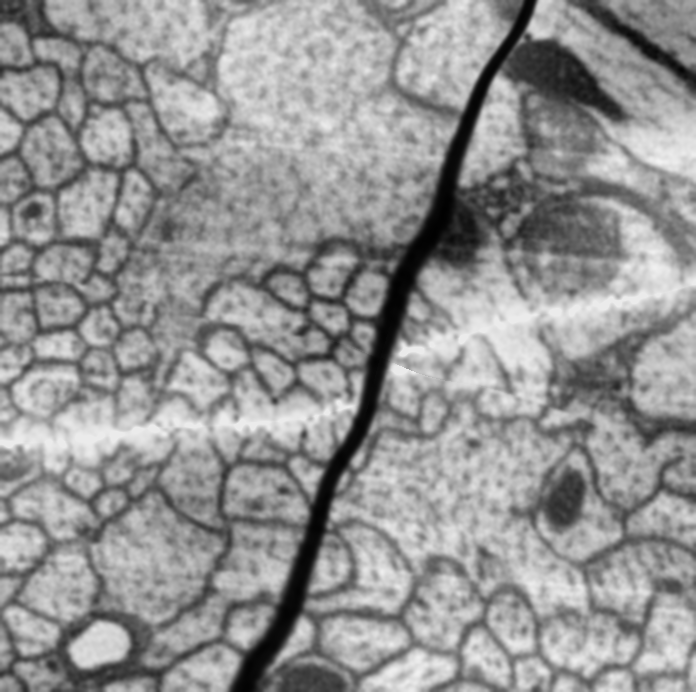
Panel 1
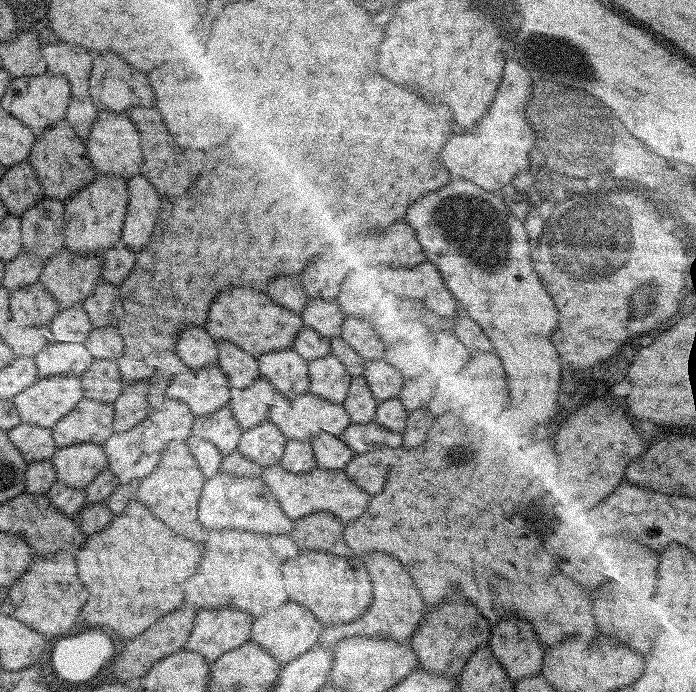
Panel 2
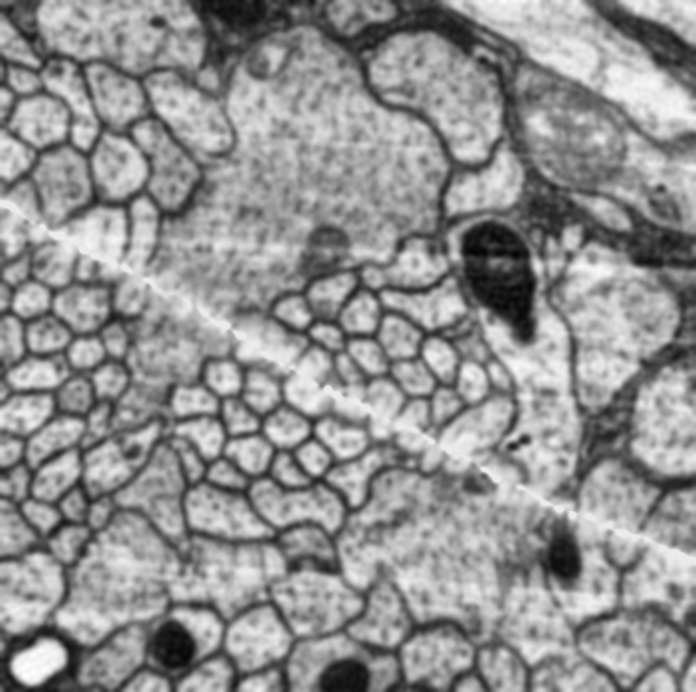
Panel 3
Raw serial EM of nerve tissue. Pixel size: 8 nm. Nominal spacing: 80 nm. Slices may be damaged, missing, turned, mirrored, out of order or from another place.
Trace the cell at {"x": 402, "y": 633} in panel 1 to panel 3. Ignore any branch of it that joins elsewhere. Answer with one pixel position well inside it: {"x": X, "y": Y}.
{"x": 332, "y": 675}

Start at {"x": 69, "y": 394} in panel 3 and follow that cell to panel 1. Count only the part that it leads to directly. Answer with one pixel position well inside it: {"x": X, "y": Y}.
{"x": 99, "y": 370}

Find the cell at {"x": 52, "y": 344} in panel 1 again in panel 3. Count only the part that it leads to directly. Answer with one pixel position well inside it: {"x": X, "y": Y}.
{"x": 37, "y": 373}

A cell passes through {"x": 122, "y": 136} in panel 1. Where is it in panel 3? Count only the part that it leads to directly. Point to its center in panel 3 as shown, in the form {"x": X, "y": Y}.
{"x": 120, "y": 169}

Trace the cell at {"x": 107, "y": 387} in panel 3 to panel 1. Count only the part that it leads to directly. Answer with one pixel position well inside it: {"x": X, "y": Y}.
{"x": 135, "y": 350}

